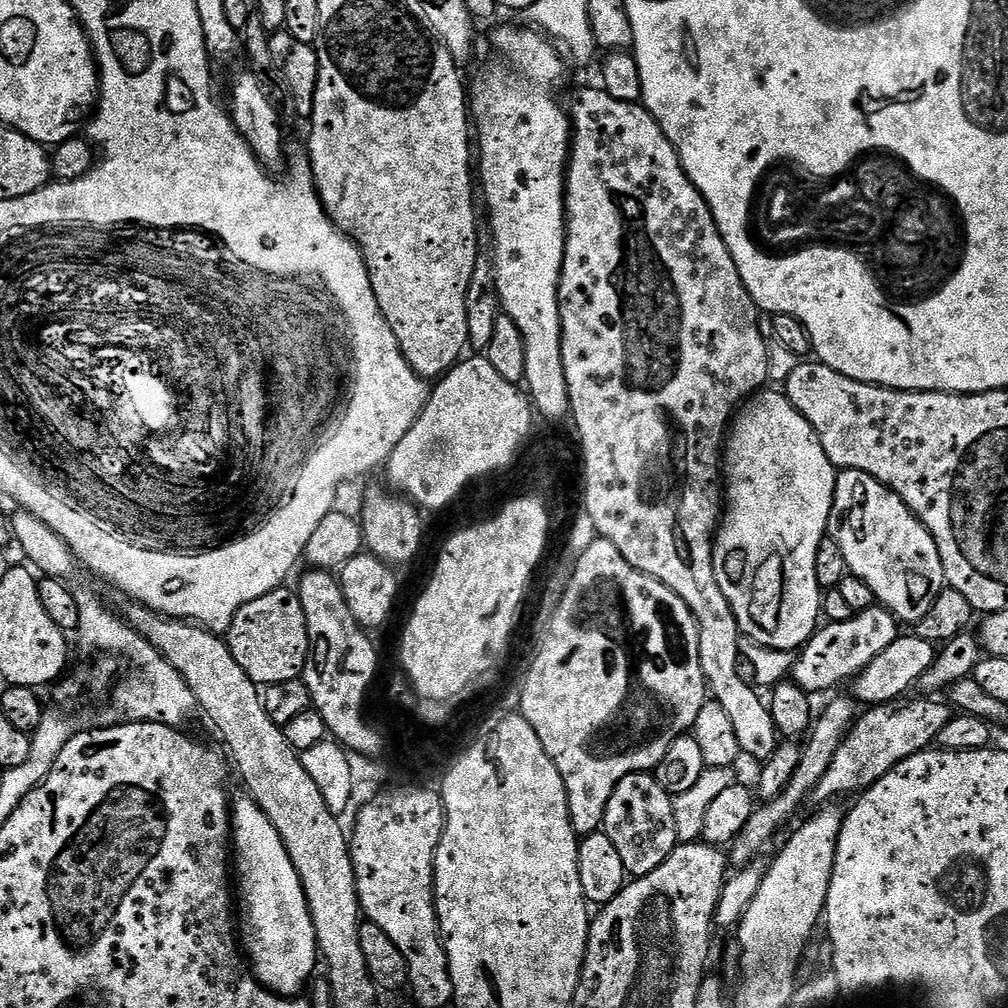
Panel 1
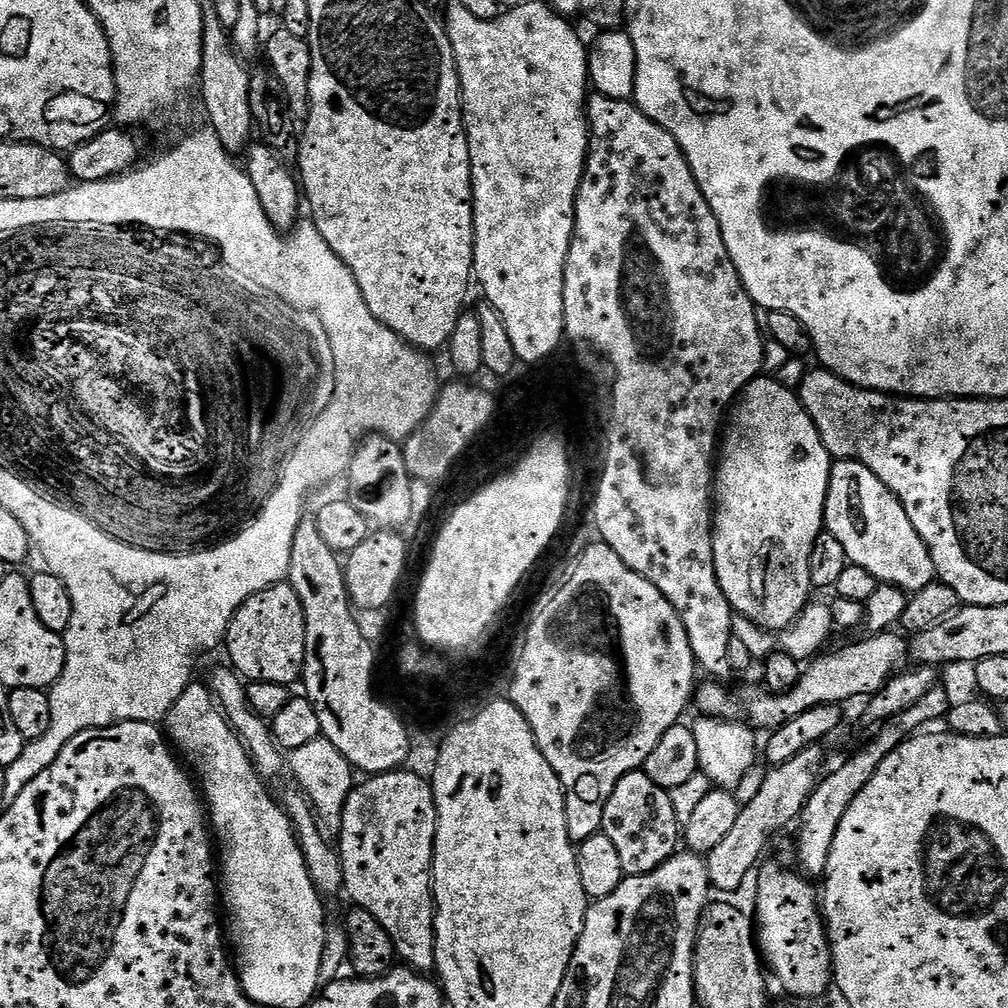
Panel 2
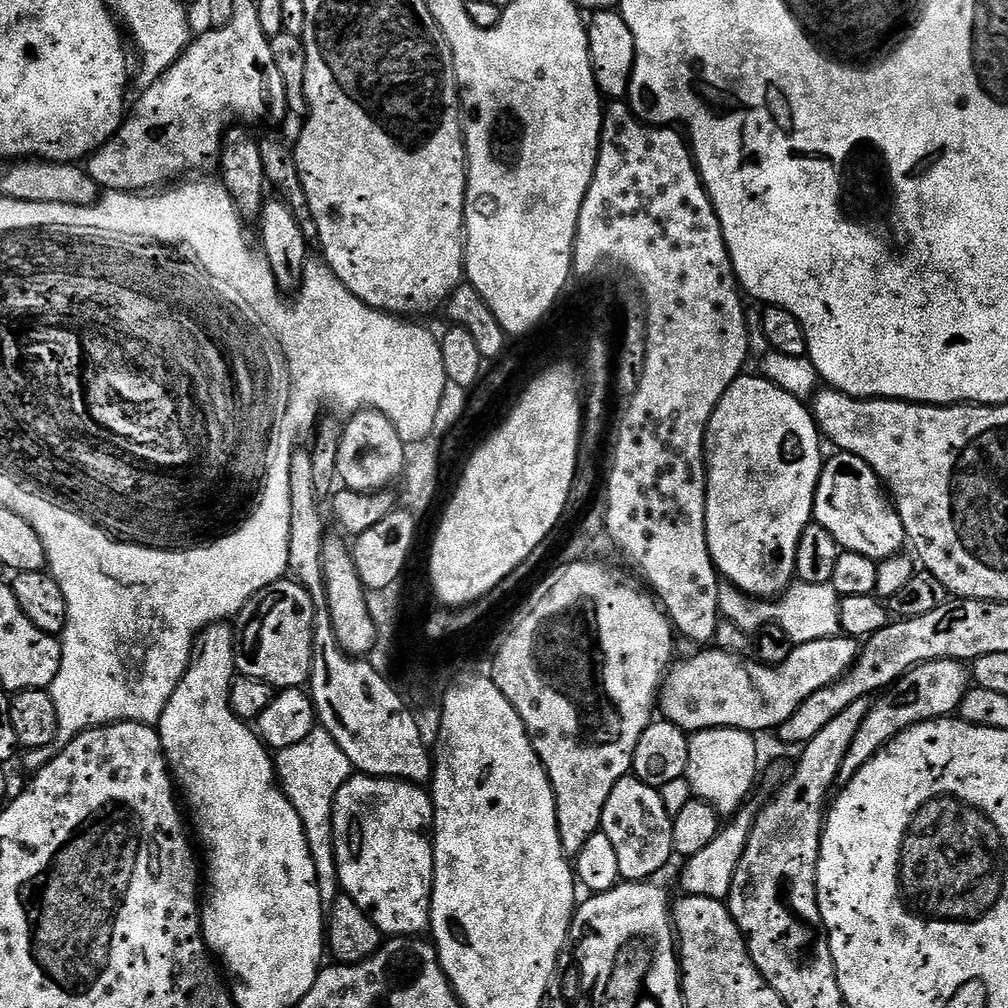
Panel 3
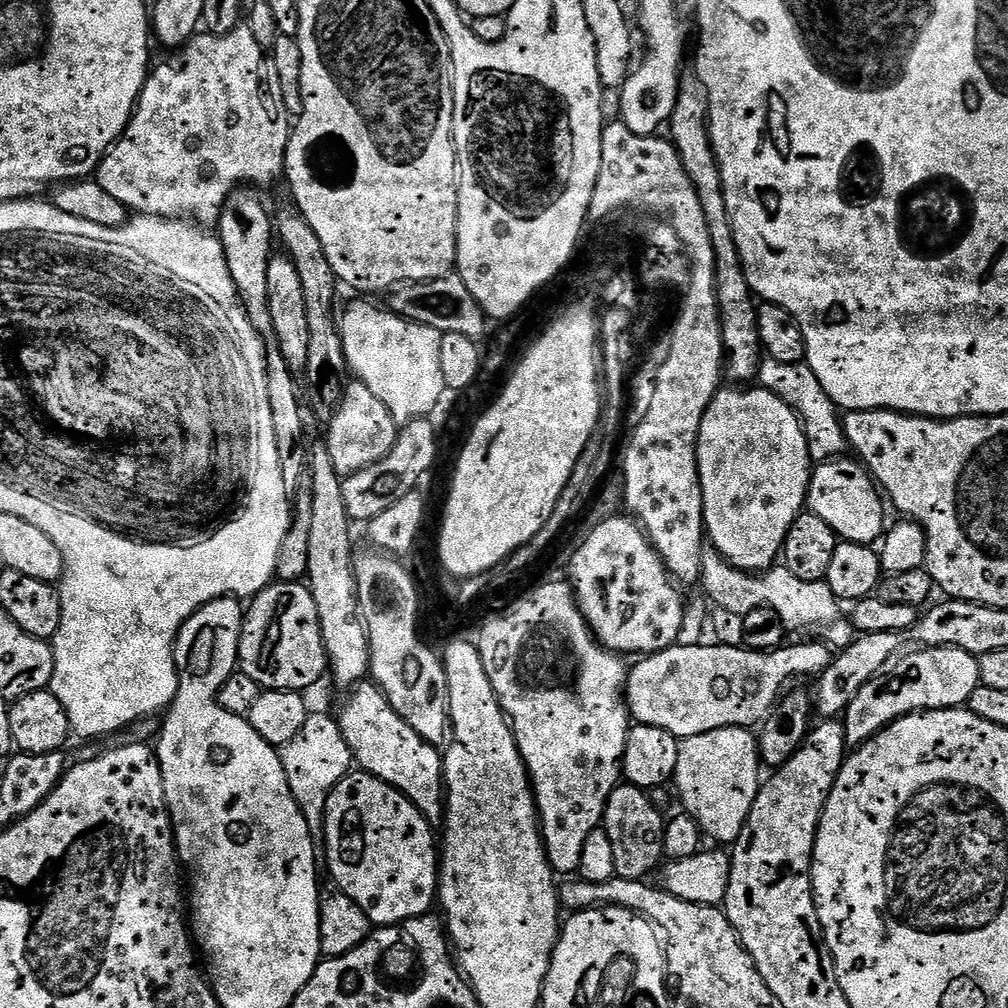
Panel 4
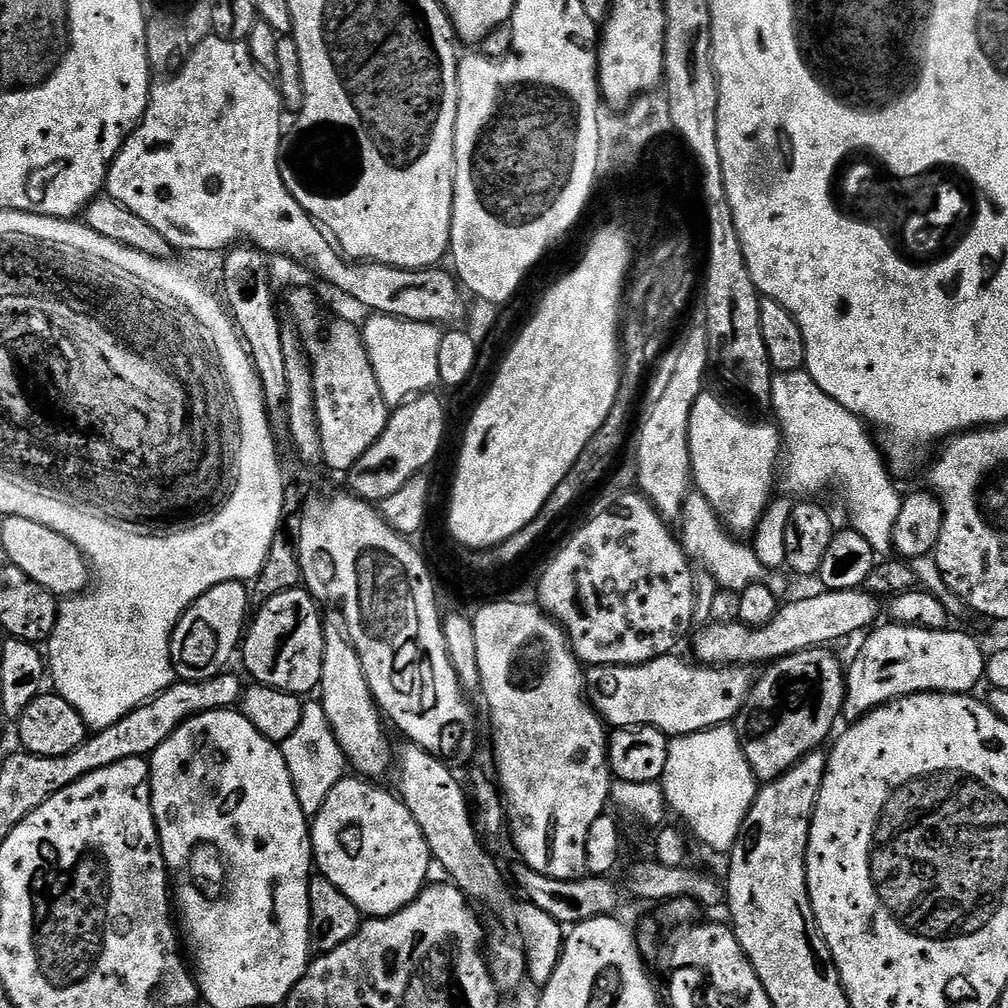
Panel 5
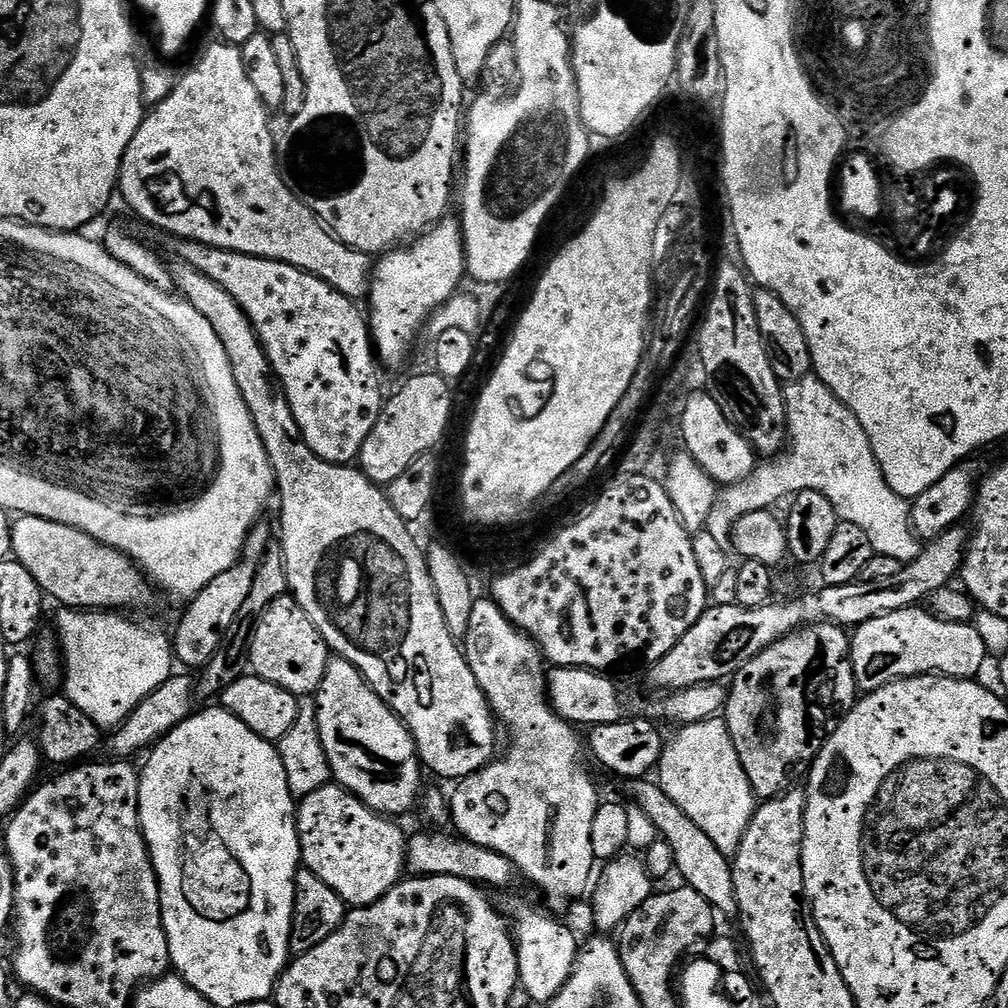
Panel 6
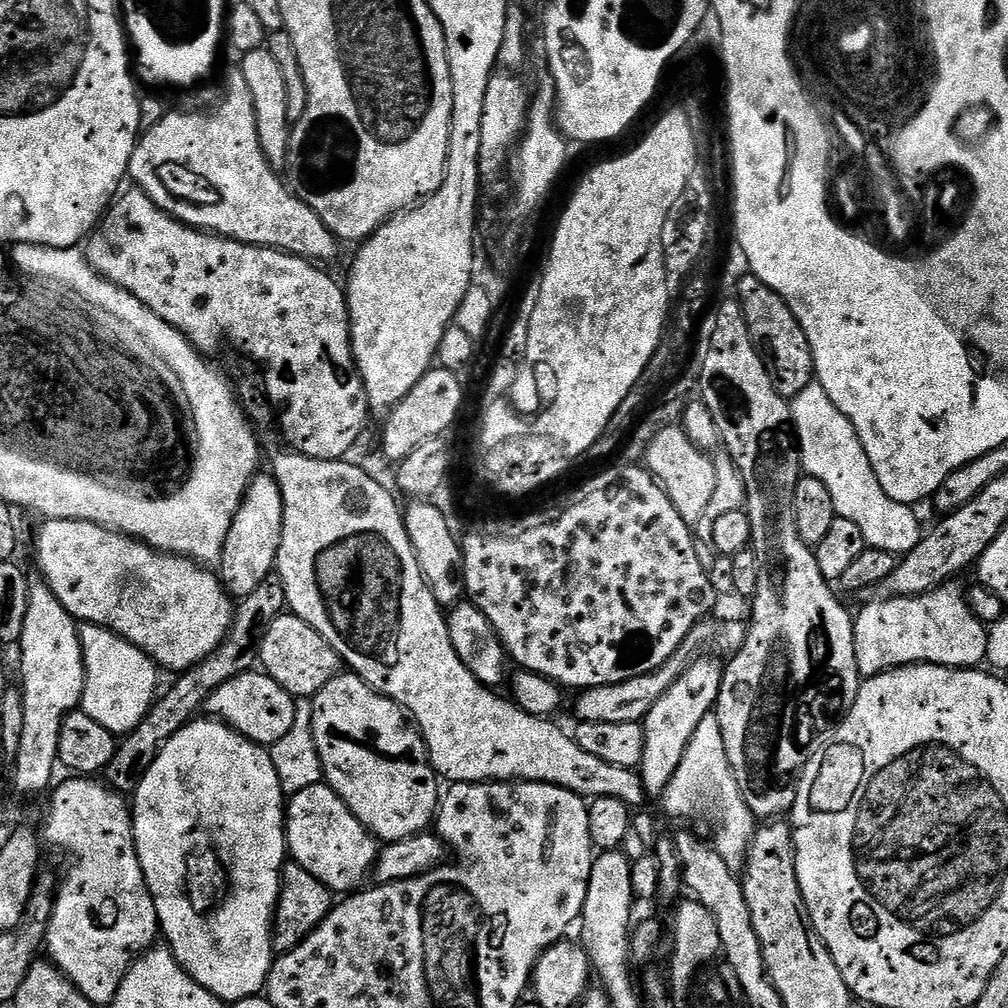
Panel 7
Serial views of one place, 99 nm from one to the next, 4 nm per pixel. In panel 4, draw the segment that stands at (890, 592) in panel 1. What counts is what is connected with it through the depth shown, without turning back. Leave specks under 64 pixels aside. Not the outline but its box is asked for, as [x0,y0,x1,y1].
[807,458,886,545]

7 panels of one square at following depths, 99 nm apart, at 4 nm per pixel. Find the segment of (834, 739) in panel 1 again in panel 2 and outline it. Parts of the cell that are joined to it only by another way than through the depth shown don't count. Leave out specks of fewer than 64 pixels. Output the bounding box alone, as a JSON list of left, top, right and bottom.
[706,744,825,892]

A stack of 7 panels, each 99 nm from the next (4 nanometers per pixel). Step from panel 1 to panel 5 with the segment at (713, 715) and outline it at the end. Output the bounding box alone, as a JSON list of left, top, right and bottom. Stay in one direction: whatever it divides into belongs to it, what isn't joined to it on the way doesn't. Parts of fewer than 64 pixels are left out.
[662,727,758,853]

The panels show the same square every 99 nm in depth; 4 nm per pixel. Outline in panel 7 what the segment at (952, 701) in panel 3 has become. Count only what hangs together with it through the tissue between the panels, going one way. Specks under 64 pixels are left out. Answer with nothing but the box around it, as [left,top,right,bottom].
[854,582,989,677]

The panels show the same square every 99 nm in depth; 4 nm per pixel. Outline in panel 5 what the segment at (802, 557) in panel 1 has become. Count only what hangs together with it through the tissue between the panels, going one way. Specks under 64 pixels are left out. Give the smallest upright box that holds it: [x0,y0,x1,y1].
[688,391,782,533]

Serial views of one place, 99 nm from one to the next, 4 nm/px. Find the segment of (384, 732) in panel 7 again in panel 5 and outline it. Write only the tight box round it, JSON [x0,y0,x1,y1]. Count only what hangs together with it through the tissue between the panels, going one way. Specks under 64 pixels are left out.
[318,626,394,778]

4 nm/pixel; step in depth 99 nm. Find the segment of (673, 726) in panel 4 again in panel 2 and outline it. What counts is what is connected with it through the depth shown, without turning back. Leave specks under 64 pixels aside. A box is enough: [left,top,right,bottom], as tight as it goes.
[694,630,906,729]

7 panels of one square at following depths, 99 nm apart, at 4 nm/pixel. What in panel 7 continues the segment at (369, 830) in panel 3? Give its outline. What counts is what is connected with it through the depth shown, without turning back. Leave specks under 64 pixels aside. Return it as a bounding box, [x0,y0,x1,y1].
[284,782,378,894]

